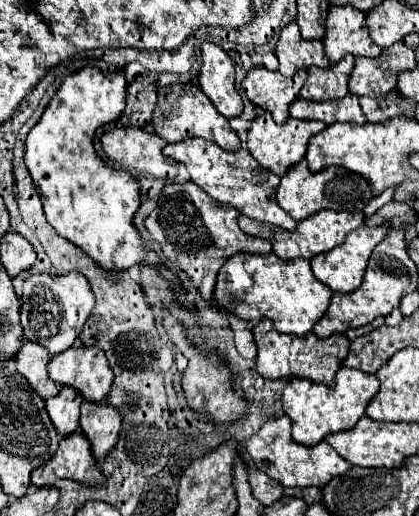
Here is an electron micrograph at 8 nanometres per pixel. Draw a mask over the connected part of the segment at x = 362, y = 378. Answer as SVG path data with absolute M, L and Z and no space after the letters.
M346 366L338 370L334 386L318 384L308 378L290 378L282 392L282 408L292 420L292 438L298 444L314 446L322 442L326 434L354 428L376 392L378 392L378 378L374 374L352 370Z

